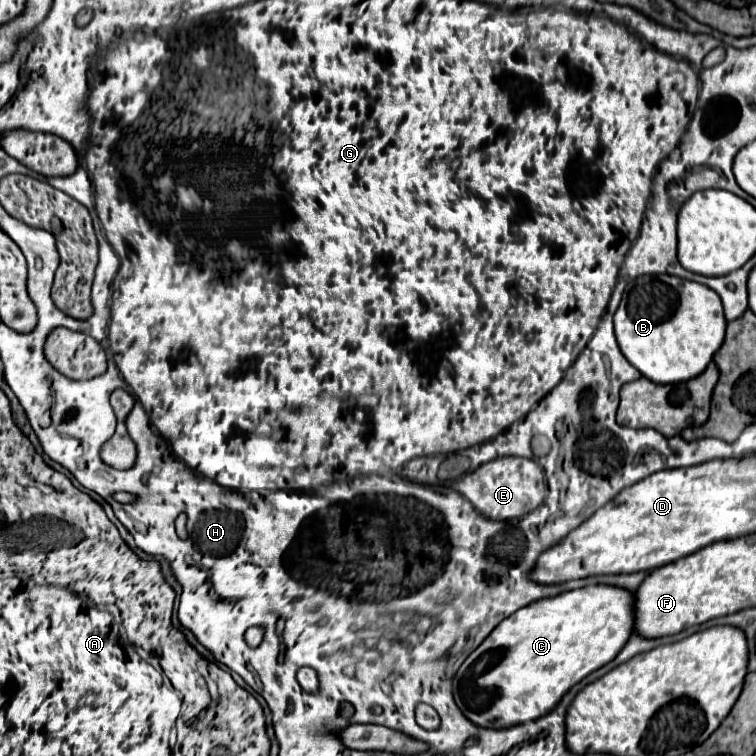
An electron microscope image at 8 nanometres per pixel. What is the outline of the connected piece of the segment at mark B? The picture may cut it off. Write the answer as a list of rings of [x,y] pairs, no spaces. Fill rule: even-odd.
[[[670,274],[630,280],[614,312],[614,334],[626,360],[656,384],[672,384],[698,376],[722,346],[726,318],[720,296],[698,282]]]

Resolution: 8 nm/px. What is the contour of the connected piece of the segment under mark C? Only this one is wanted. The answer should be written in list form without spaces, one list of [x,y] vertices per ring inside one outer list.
[[[586,586],[554,598],[538,600],[502,620],[492,634],[464,660],[452,680],[460,712],[482,728],[510,728],[550,712],[558,700],[584,676],[608,664],[634,634],[634,594],[616,586]]]

